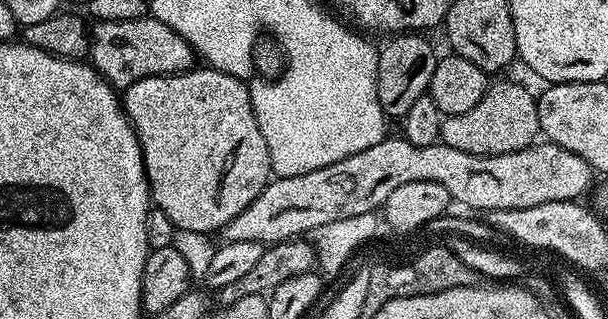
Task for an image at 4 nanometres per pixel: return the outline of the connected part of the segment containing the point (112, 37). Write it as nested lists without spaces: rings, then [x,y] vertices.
[[[151,17],[134,21],[93,22],[90,27],[92,44],[88,50],[91,66],[113,88],[123,89],[142,81],[142,77],[155,75],[180,75],[197,66],[198,56],[170,25]]]

